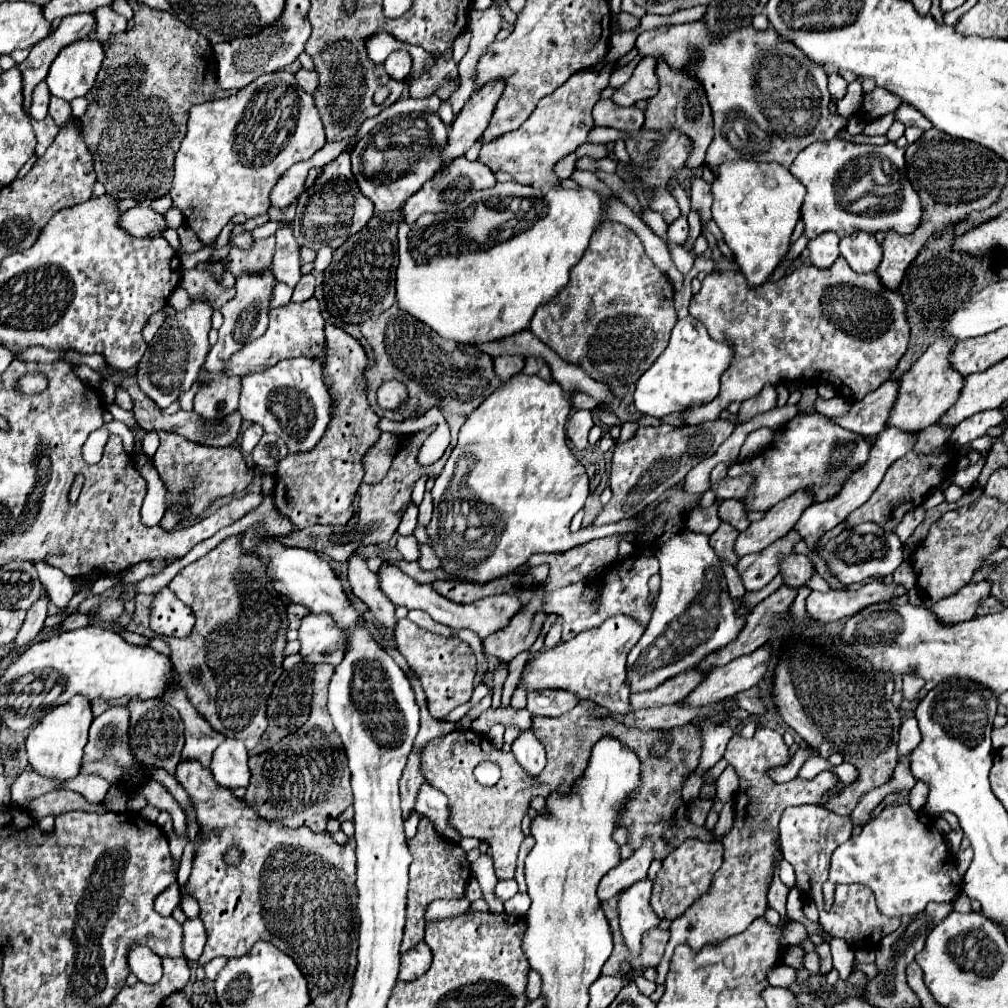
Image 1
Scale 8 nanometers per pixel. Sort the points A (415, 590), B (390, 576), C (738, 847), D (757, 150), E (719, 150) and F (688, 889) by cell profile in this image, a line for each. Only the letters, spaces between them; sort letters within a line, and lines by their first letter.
A B
C
D E
F

